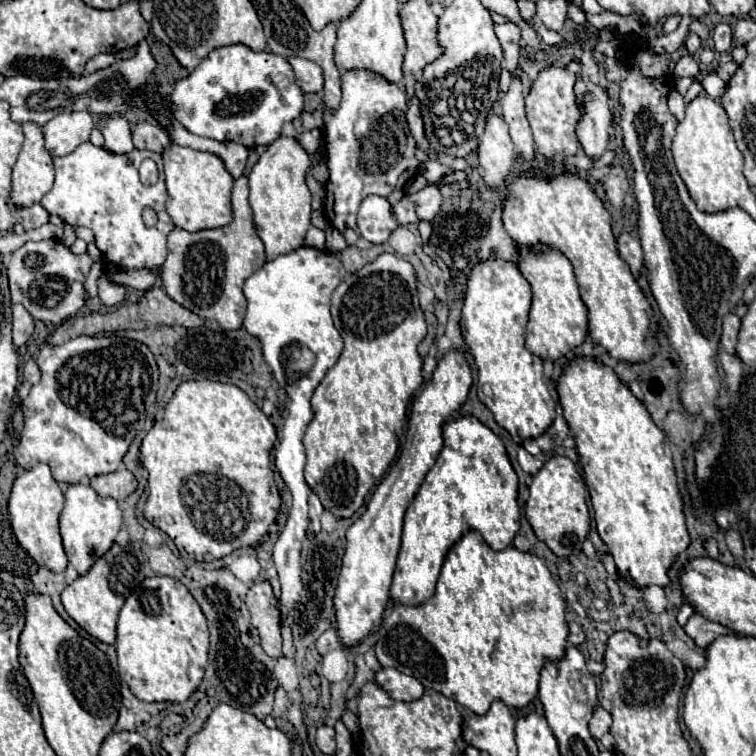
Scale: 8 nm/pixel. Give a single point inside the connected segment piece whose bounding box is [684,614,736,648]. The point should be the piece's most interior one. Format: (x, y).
(703, 631)

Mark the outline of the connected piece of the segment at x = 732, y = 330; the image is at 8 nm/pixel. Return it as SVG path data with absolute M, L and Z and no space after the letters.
M726 314L724 316L724 328L722 328L722 350L728 354L736 354L736 342L738 342L738 332L740 332L740 318L736 314Z

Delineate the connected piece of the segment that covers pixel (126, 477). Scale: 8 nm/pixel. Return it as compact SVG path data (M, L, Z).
M120 468L116 472L100 474L100 476L90 478L90 486L100 496L112 496L114 500L124 500L124 498L128 498L136 490L138 480L136 480L136 476L130 470Z

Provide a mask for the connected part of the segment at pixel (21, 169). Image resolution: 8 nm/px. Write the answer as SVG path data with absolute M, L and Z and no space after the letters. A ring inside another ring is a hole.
M24 122L22 128L26 140L14 166L10 198L18 206L30 206L34 202L40 202L40 198L52 188L54 164L52 156L44 148L42 128L34 122Z

